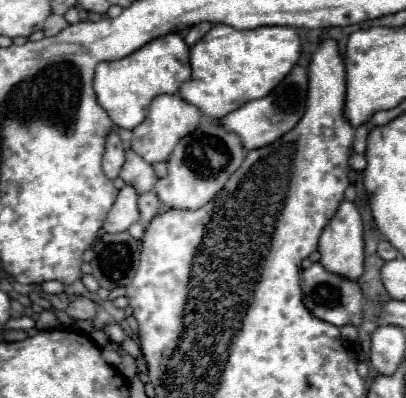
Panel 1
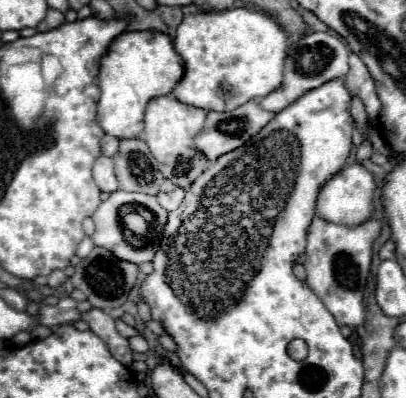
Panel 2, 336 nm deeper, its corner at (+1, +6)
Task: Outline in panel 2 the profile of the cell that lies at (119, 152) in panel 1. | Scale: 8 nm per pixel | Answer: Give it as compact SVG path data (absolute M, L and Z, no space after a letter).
M100 156L94 164L94 180L102 192L118 190L118 180L114 174L114 160L110 156Z

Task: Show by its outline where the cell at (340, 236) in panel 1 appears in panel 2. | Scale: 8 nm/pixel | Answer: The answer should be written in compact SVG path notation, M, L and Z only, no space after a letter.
M350 164L342 172L338 172L330 182L326 182L318 194L316 214L326 222L342 224L342 226L360 226L372 214L372 194L374 194L374 178L362 164Z

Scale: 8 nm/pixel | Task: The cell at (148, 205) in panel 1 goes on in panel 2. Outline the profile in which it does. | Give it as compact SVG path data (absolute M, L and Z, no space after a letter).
M174 188L172 192L160 192L156 198L158 198L158 202L160 202L160 206L164 210L174 210L174 208L180 206L180 202L184 198L184 190L182 188Z

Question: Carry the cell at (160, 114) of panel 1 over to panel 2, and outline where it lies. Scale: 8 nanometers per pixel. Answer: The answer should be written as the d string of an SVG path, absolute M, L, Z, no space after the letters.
M172 94L152 98L146 106L146 116L144 116L146 126L142 138L148 144L152 156L158 160L158 168L162 170L162 174L180 188L188 188L212 164L206 162L206 158L198 156L198 152L194 150L194 134L202 130L204 120L206 120L206 110L182 104Z

